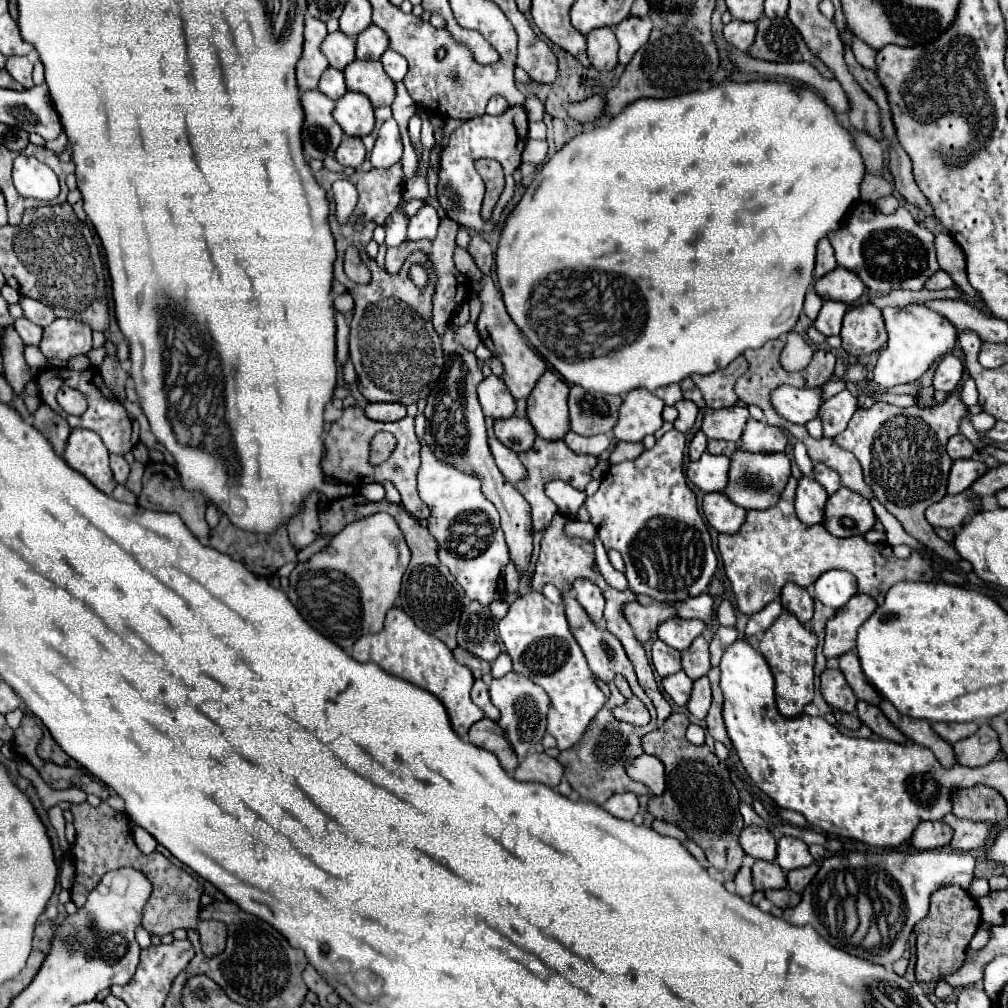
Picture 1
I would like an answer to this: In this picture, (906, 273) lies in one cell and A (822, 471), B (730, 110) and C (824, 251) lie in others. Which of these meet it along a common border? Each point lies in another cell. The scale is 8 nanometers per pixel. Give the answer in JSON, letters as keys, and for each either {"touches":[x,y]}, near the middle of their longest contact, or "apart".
{"A":"apart","B":{"touches":[844,219]},"C":{"touches":[833,250]}}

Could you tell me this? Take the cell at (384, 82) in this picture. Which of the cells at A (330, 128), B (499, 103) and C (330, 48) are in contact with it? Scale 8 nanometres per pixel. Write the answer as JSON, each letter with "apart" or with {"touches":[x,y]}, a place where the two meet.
{"A":"apart","B":"apart","C":{"touches":[348,64]}}

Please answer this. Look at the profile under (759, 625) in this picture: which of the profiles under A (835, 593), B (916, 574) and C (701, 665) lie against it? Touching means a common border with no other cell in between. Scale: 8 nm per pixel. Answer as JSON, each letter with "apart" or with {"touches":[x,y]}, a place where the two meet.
{"A":"apart","B":{"touches":[764,606]},"C":"apart"}

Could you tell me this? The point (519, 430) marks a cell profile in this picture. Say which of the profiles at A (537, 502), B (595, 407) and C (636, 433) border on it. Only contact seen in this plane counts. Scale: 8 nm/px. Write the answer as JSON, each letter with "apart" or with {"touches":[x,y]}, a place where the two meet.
{"A":{"touches":[529,448]},"B":"apart","C":"apart"}

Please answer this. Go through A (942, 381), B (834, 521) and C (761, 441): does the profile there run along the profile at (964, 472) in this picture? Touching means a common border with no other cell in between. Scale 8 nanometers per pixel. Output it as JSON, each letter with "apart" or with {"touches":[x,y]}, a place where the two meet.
{"A":"apart","B":"apart","C":"apart"}

